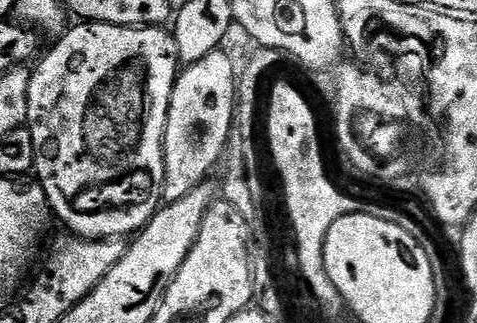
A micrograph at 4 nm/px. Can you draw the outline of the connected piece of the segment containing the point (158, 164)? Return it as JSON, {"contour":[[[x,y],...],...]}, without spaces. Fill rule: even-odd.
{"contour":[[[79,21],[71,25],[57,39],[58,42],[46,55],[41,55],[42,63],[33,67],[28,88],[28,112],[26,122],[32,132],[32,140],[36,144],[36,160],[33,173],[38,174],[37,185],[44,188],[46,198],[55,219],[58,218],[67,226],[71,235],[91,240],[122,240],[125,234],[137,235],[146,229],[163,205],[162,188],[166,185],[166,169],[164,168],[164,152],[162,141],[166,131],[166,117],[170,107],[170,97],[174,82],[180,73],[180,63],[176,52],[176,40],[169,29],[149,26],[148,28],[124,28],[103,22]]]}

